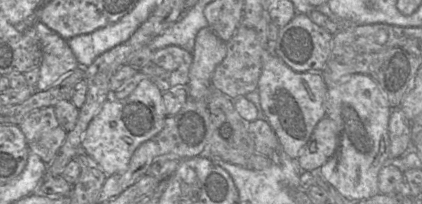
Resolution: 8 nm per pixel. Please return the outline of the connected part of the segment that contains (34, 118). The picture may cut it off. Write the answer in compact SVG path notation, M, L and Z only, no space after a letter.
M54 107L32 111L18 127L26 138L29 150L46 164L54 158L67 136L56 118Z

